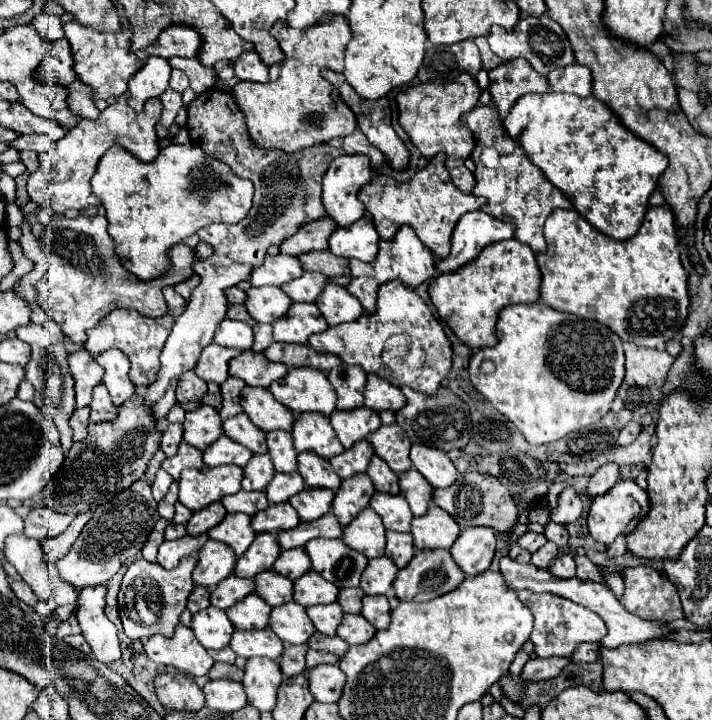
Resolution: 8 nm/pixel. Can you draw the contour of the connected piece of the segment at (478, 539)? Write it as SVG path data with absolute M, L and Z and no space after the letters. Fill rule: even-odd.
M464 528L450 552L466 576L482 574L490 568L498 532L492 528Z

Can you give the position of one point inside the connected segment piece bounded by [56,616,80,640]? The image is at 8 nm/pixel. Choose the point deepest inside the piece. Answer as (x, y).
(70, 626)

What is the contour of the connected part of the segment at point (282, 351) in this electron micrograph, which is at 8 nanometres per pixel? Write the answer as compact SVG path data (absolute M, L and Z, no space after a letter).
M274 342L264 356L272 362L282 362L288 368L300 368L300 366L308 366L308 368L316 368L322 370L324 374L328 374L332 368L340 366L340 358L338 356L328 356L328 354L318 354L312 346L304 346L304 344L280 344Z

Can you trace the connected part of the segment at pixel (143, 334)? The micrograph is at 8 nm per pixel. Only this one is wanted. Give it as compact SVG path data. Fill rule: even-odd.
M176 294L176 308L170 308L168 314L164 314L160 318L148 318L148 316L142 316L132 310L112 310L94 328L88 330L88 342L84 346L94 356L102 354L104 350L110 350L110 348L122 350L130 358L130 364L132 364L130 380L136 386L150 386L156 380L156 374L160 368L158 356L164 348L164 342L172 330L176 316L180 316L184 312L184 306L186 306L186 300L180 294Z

